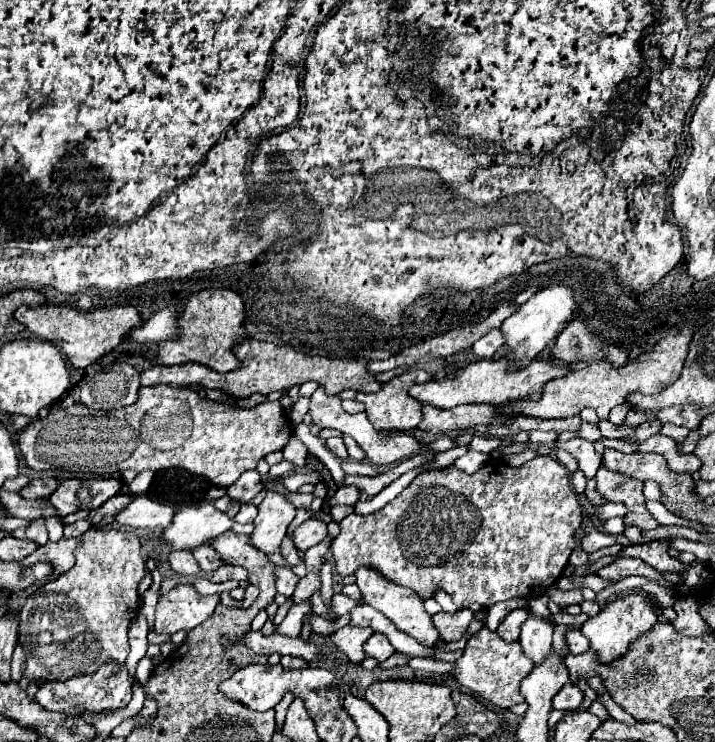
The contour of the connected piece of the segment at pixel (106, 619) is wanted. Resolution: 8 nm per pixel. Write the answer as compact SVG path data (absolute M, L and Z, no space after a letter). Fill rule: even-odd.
M93 527L81 539L75 551L77 563L65 575L35 589L19 613L19 645L27 653L27 679L67 681L107 659L123 663L129 653L127 629L139 611L137 585L145 575L141 541L133 531Z

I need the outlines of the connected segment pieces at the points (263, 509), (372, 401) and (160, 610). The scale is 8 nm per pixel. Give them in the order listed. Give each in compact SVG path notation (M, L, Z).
M267 491L263 503L259 505L259 515L255 517L255 531L251 533L251 543L263 553L277 553L285 537L287 525L295 517L295 505L277 491Z
M409 369L403 375L393 377L377 393L357 393L357 401L365 403L365 411L367 411L369 419L373 421L373 425L381 425L381 429L387 429L387 431L411 431L421 423L421 407L423 407L423 403L413 399L409 395L409 389L411 389L411 385L427 383L429 379L433 379L431 373L427 373L423 369Z
M177 585L159 597L155 611L155 633L173 635L177 631L191 631L205 623L219 603L219 595L199 595L193 585Z

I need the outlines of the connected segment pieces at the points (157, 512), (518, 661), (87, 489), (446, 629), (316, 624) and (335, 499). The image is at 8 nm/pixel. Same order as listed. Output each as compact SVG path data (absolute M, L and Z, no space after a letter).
M137 495L127 505L127 509L123 509L115 517L115 521L129 527L161 529L161 527L169 527L169 523L173 521L173 515L175 515L175 509L171 505Z
M483 627L479 633L475 633L467 647L463 649L463 655L457 659L453 677L467 689L479 693L483 699L495 703L497 707L513 707L523 703L519 693L521 679L533 669L533 663L529 663L529 657L521 651L519 643L505 643L497 633Z
M93 477L93 479L63 479L57 491L49 495L49 503L57 509L59 517L81 509L97 509L109 497L117 495L121 483L115 477Z
M439 611L433 617L433 623L435 623L441 639L445 639L445 641L459 641L465 635L471 621L473 621L473 611L457 611L453 615Z
M313 615L313 619L311 619L309 623L311 623L311 627L313 627L313 631L315 631L315 633L321 633L321 635L331 635L331 633L339 631L341 627L345 627L345 625L349 623L349 615L343 615L343 617L333 619L333 621L323 619L323 617L319 617L319 615Z
M345 485L345 487L337 489L335 495L327 499L327 503L329 503L329 505L355 505L355 503L359 501L359 493L361 493L361 491L359 491L357 487Z

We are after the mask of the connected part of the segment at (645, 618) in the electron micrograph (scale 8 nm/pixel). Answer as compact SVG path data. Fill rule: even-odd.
M629 593L625 597L619 597L607 605L601 607L601 611L595 615L595 617L589 617L583 625L581 625L581 633L589 639L591 643L591 649L599 653L599 659L603 663L609 663L621 655L627 653L627 645L639 637L641 633L649 631L653 627L653 623L657 621L657 615L655 615L655 609L653 609L653 603L647 595L643 593Z

